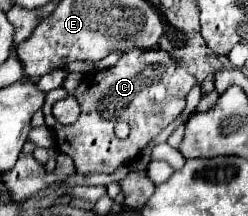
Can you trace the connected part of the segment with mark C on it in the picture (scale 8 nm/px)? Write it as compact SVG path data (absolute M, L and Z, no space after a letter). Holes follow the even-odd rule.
M129 49L121 55L121 59L105 69L105 71L97 71L97 73L91 73L85 77L85 81L79 85L75 97L81 105L81 115L79 119L73 123L73 125L61 125L53 115L51 115L51 107L55 101L59 99L65 99L67 93L63 87L57 87L53 91L47 93L45 97L45 103L43 103L43 113L45 113L45 123L49 125L49 129L53 131L53 137L55 137L55 145L61 153L69 155L75 163L75 169L79 173L115 173L121 165L131 165L139 155L141 151L171 123L175 121L181 111L185 109L185 103L187 103L187 93L195 87L197 79L195 75L191 75L187 71L187 67L183 67L183 63L179 63L177 59L173 59L167 51L163 49ZM119 121L125 121L129 123L131 127L131 135L129 139L117 139L115 133L113 133L113 127L119 123Z

